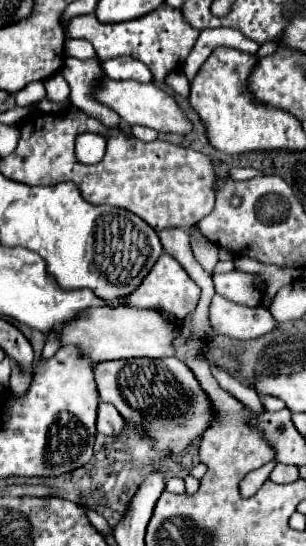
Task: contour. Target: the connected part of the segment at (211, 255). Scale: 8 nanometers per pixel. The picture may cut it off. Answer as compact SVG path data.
M191 239L191 243L193 243L191 247L193 247L193 253L195 253L195 259L207 269L209 275L213 275L213 269L215 269L215 265L217 265L217 261L219 261L219 257L217 257L217 247L205 245L205 243L197 241L197 239Z

